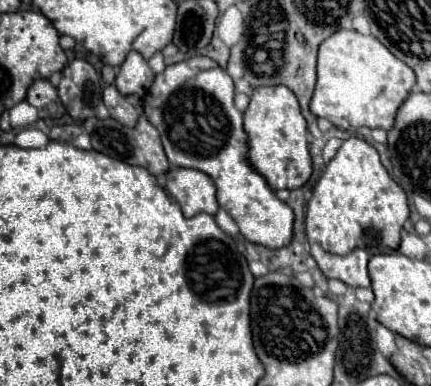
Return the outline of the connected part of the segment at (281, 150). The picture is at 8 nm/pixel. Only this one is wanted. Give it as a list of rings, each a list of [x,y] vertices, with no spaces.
[[[267,85],[255,89],[245,111],[245,131],[249,135],[249,161],[265,177],[271,189],[299,189],[311,177],[311,155],[307,143],[307,121],[301,115],[299,101],[285,85]]]

